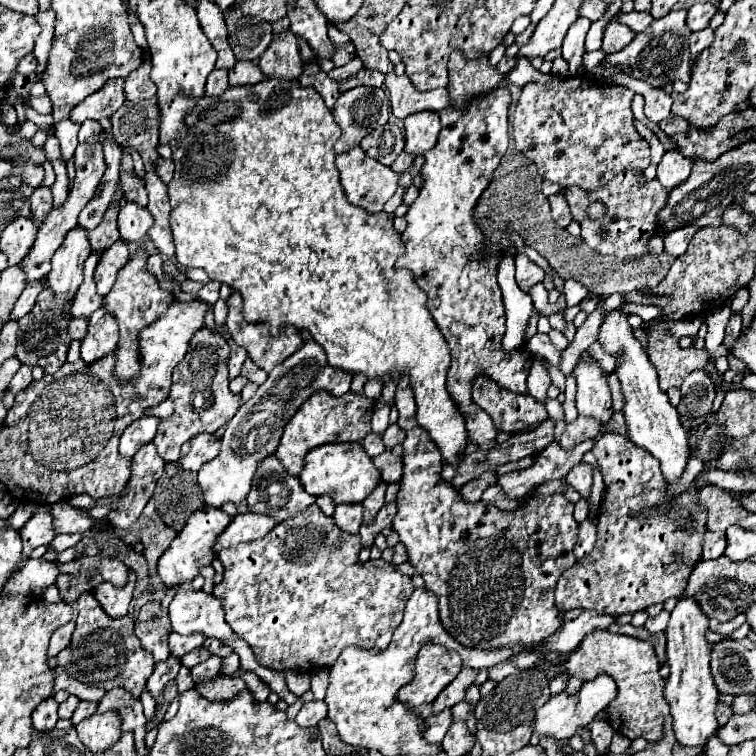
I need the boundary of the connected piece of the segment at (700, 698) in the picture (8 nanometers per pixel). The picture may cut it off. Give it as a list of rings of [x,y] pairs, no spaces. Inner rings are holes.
[[[682,594],[670,614],[670,622],[666,626],[668,650],[666,664],[670,666],[670,676],[666,678],[664,696],[670,704],[670,714],[674,718],[672,728],[676,740],[686,746],[704,748],[706,740],[714,736],[718,722],[714,716],[718,702],[718,688],[714,688],[714,680],[710,674],[710,644],[706,640],[710,618],[702,612],[698,602],[686,594]]]

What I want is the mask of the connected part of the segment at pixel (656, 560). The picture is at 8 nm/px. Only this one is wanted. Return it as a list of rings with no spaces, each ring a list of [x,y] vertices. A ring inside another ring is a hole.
[[[605,433],[597,440],[594,456],[606,484],[606,496],[596,522],[598,536],[594,550],[560,576],[556,584],[556,606],[562,610],[582,606],[598,614],[620,616],[644,610],[666,598],[678,598],[702,556],[706,512],[698,508],[698,496],[694,500],[686,500],[686,496],[682,500],[664,496],[666,482],[662,480],[658,460],[626,436]],[[680,516],[688,516],[684,527],[677,521]]]

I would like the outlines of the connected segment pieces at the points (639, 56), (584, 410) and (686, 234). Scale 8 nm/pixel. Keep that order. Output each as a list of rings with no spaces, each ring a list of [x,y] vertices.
[[[672,10],[670,14],[654,20],[644,32],[636,34],[636,38],[616,54],[608,54],[606,62],[624,64],[632,68],[632,76],[640,78],[660,90],[672,86],[674,80],[688,82],[690,80],[690,48],[688,38],[690,30],[686,28],[686,10]]]
[[[584,352],[576,364],[576,380],[578,414],[598,420],[604,428],[610,422],[610,416],[614,414],[610,388],[606,382],[606,372],[600,368],[600,364],[594,362],[594,358],[588,352]]]
[[[686,226],[686,228],[670,232],[664,238],[664,252],[672,254],[672,256],[682,256],[686,252],[686,246],[688,246],[690,238],[696,234],[696,230],[698,228],[694,228],[694,226]]]

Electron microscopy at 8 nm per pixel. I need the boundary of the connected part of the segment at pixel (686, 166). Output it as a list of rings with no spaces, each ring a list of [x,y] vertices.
[[[668,150],[662,156],[662,162],[658,164],[658,182],[666,190],[672,190],[676,184],[686,180],[686,176],[690,174],[690,168],[692,164],[688,158],[684,158],[678,150]]]

